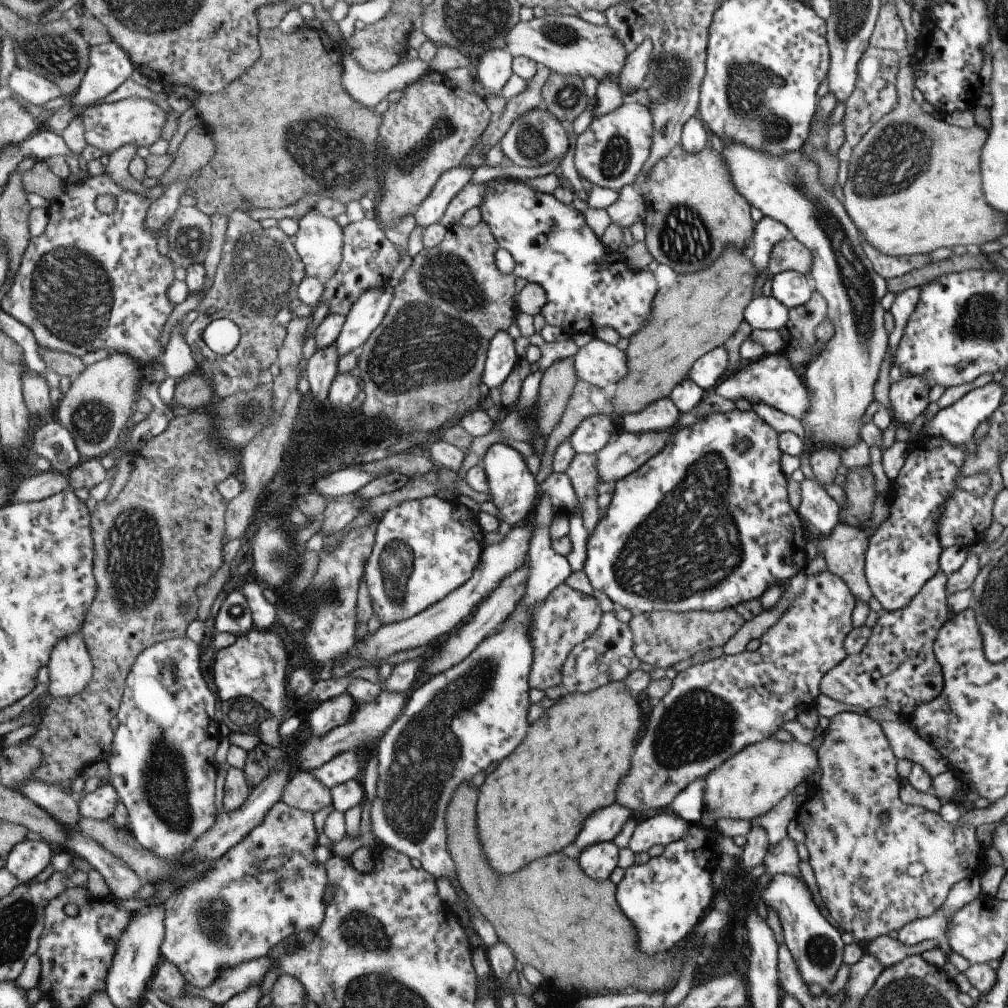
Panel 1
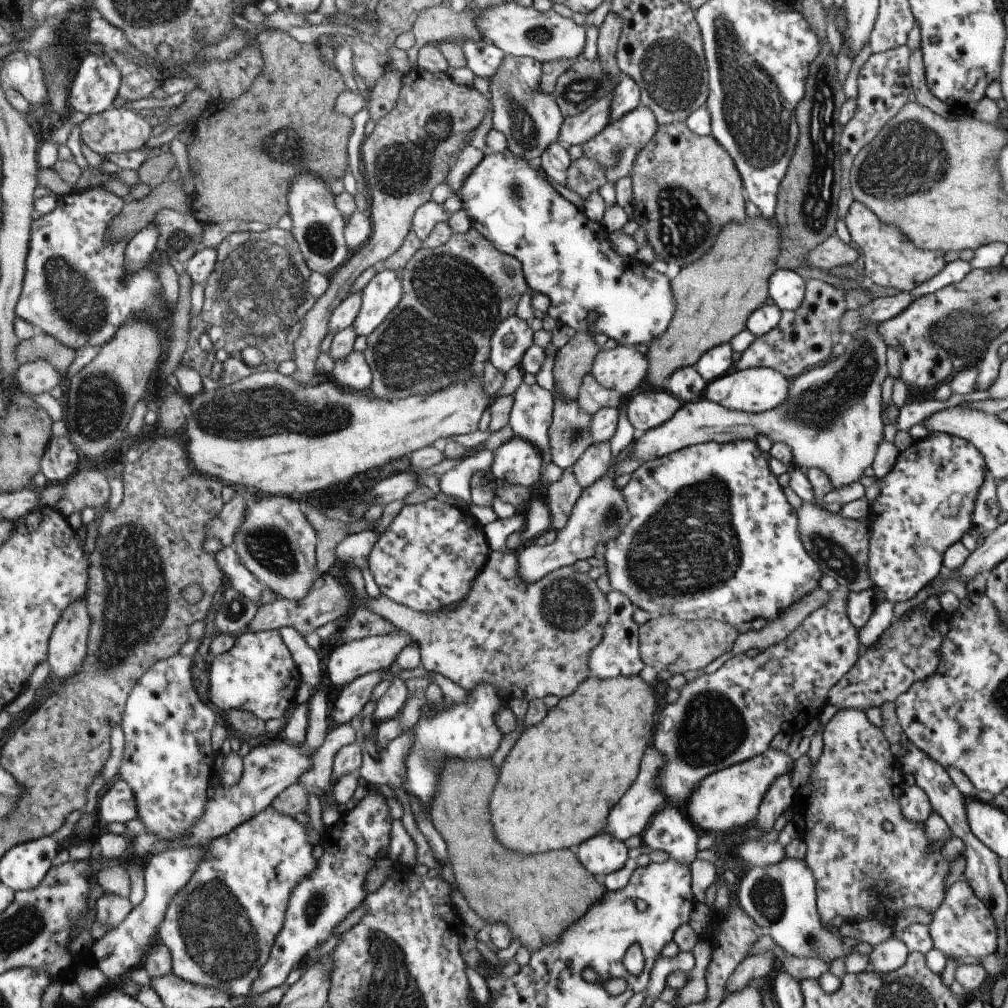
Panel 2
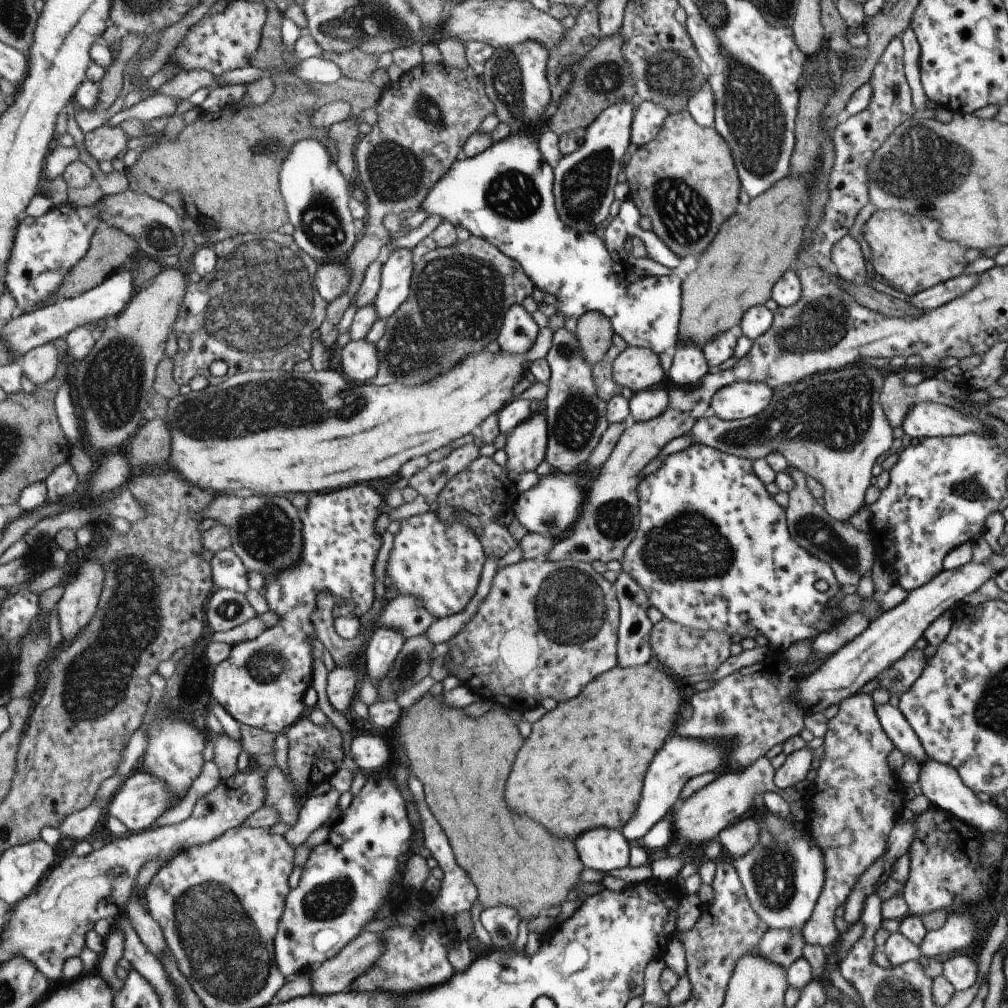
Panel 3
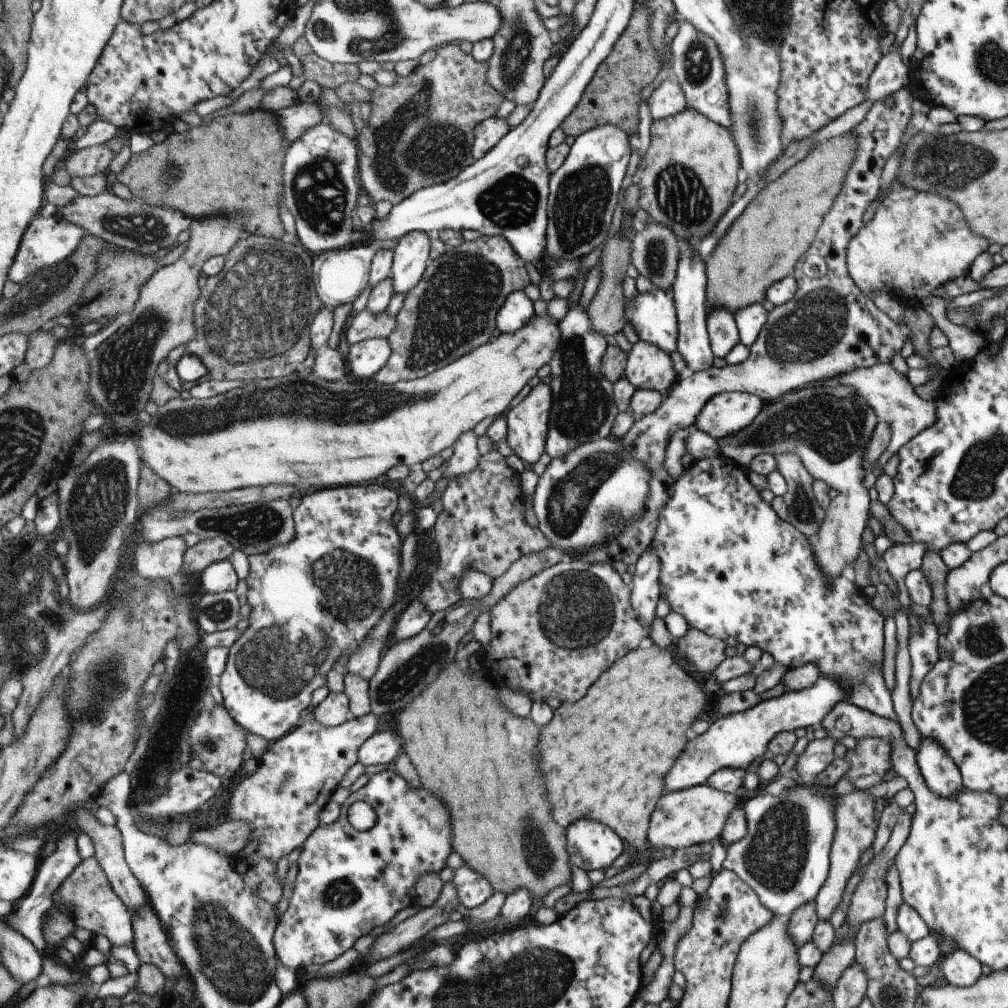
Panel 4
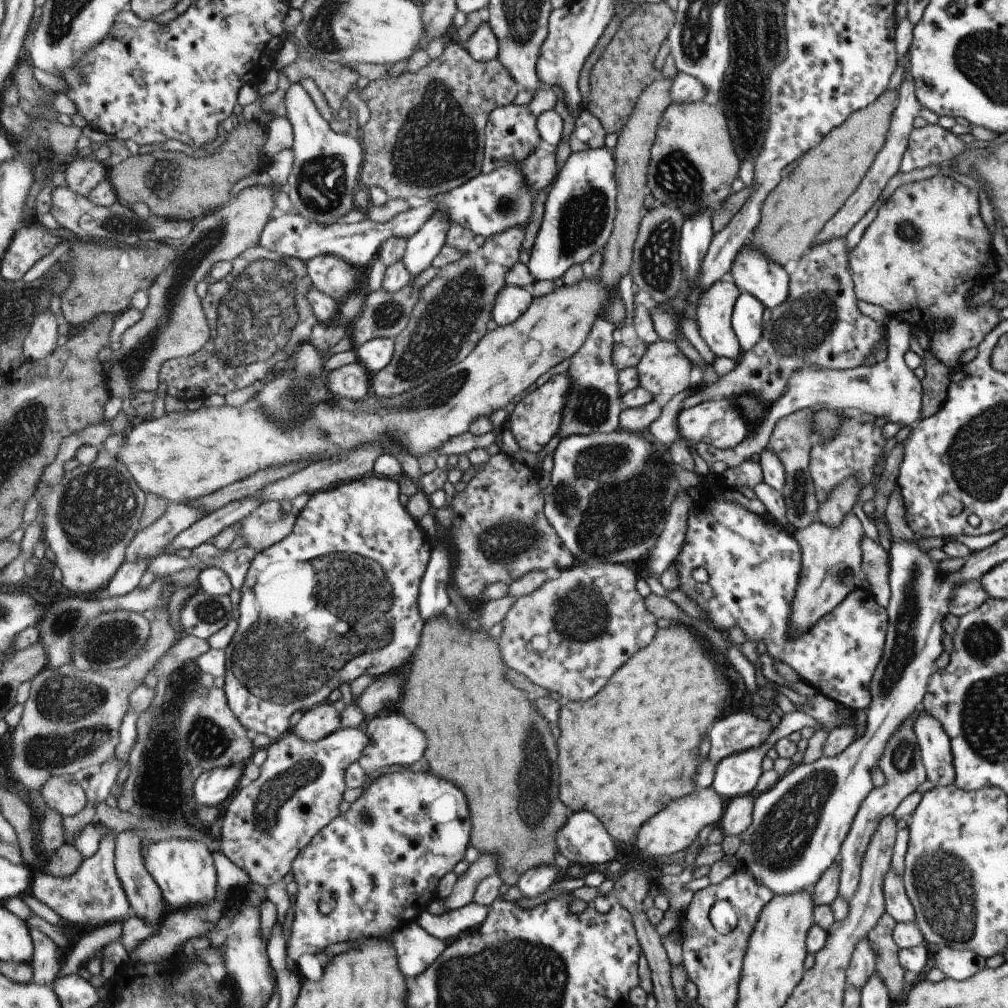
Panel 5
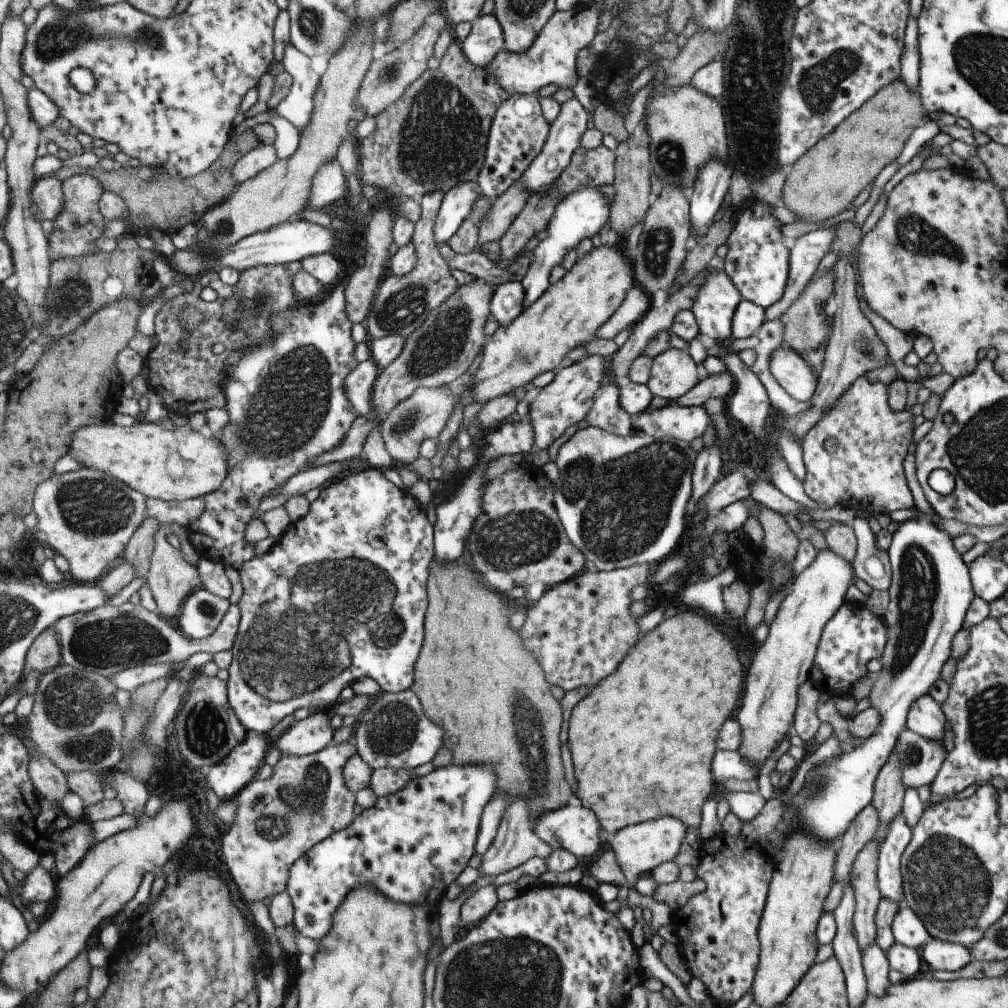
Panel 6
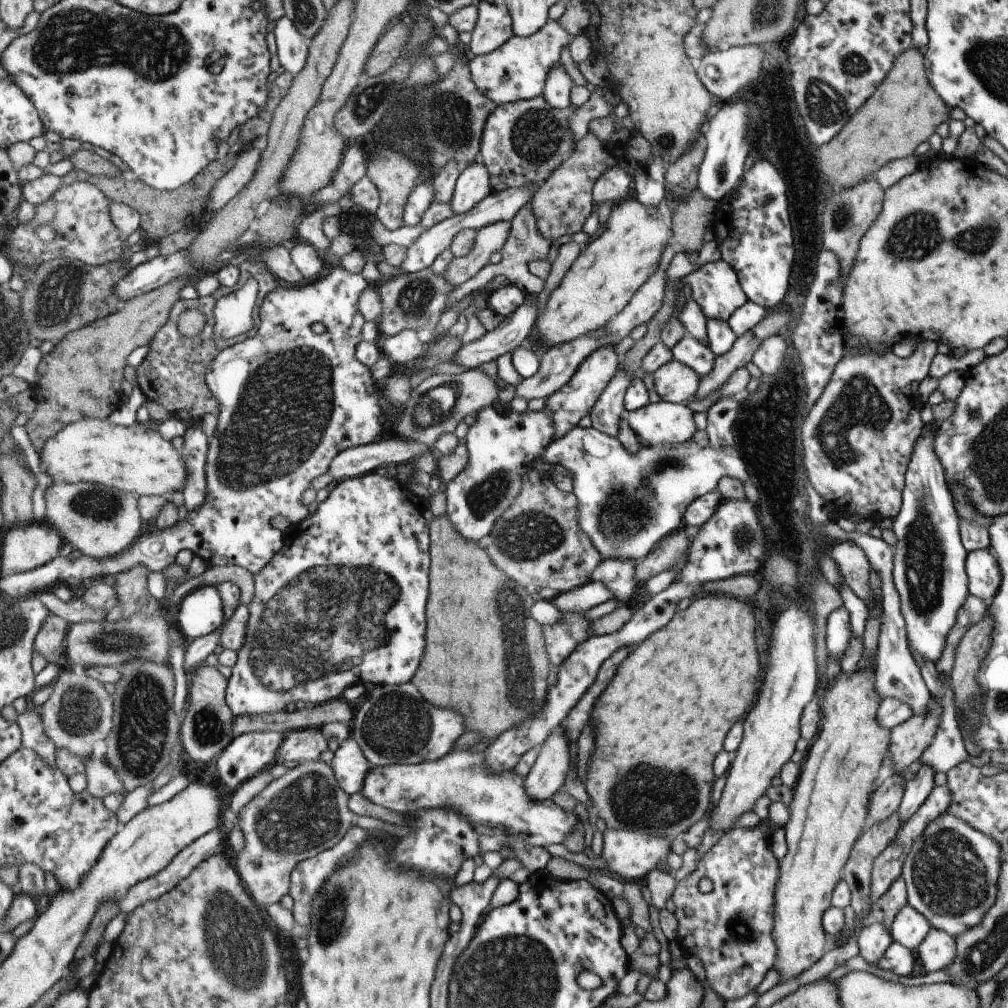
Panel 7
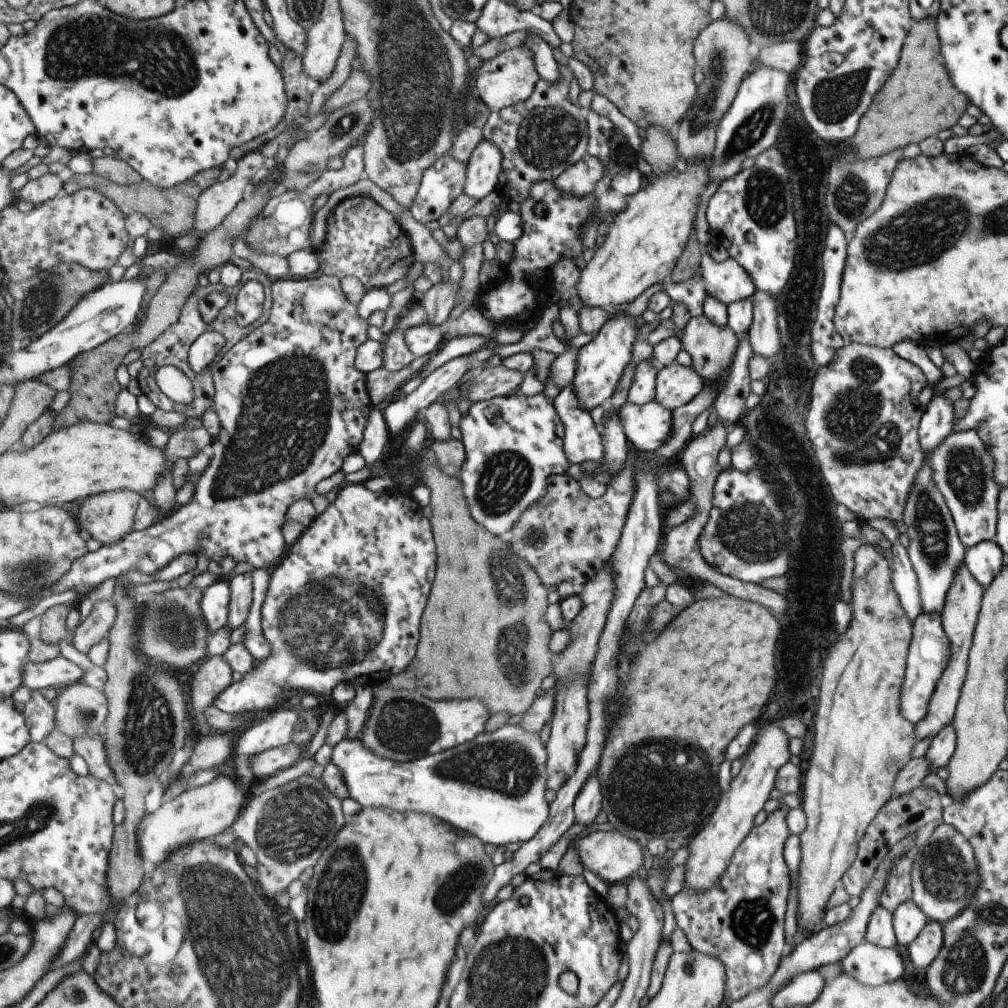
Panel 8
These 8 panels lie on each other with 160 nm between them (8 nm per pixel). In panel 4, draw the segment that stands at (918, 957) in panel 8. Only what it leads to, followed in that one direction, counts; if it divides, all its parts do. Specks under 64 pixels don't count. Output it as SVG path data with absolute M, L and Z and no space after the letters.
M955 949L941 959L941 972L947 983L966 987L982 975L981 963L964 950Z

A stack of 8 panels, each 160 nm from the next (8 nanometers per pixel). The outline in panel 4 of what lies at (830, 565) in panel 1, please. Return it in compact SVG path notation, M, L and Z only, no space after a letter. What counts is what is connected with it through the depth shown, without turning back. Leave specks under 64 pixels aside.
M775 453L776 470L786 482L782 499L786 504L786 521L807 539L813 538L824 510L815 503L812 491L814 478L806 471L801 459L793 453Z

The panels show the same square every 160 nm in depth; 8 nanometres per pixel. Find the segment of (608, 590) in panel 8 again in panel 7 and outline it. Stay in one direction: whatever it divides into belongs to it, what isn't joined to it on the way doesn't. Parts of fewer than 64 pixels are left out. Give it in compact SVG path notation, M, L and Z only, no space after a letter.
M560 725L561 730L557 734L550 734L547 742L542 744L540 749L539 758L533 765L531 772L528 773L526 778L526 787L528 788L528 796L530 799L542 801L550 799L555 792L560 791L569 776L571 770L571 752L569 752L569 736L567 732Z

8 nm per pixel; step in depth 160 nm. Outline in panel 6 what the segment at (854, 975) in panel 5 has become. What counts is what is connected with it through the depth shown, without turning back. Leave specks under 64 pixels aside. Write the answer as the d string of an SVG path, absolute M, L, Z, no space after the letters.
M875 839L866 842L854 856L848 872L854 894L852 928L860 952L874 941L876 935L874 914L881 898L876 875L880 846L880 842Z

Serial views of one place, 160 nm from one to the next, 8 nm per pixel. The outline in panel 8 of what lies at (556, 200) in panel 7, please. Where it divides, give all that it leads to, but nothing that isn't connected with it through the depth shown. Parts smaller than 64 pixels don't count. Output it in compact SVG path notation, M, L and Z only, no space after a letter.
M587 154L553 182L557 188L561 188L561 192L567 192L571 196L591 196L597 180L601 178L601 172L603 172L601 161Z

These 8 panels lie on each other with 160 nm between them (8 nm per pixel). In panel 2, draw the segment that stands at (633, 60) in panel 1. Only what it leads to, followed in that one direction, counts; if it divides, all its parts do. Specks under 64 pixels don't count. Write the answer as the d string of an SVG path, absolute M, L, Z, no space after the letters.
M621 76L615 90L610 94L608 104L608 124L615 123L628 112L640 105L638 84L630 76Z

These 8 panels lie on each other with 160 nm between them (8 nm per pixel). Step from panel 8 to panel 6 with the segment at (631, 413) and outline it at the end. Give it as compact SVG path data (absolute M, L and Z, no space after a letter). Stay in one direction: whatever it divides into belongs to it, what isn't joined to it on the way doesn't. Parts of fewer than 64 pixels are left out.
M675 403L666 404L664 407L656 408L656 409L647 409L646 411L640 412L632 416L631 419L632 426L634 431L645 433L648 437L653 438L661 438L661 437L669 437L670 439L675 439L678 441L690 441L693 438L699 438L699 436L703 436L703 432L705 432L705 428L707 426L713 426L715 429L715 437L716 437L716 427L712 424L712 420L710 420L710 416L705 413L703 407L684 407Z

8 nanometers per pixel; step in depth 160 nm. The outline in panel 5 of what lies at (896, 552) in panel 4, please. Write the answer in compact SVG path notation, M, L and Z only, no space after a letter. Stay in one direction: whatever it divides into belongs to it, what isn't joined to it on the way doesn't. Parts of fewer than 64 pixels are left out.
M921 704L916 707L914 712L910 715L910 718L897 727L889 737L888 743L885 745L883 754L878 762L878 767L883 773L885 784L873 788L873 790L861 801L860 807L852 820L849 832L841 843L837 858L840 864L840 877L838 878L836 896L843 898L847 904L851 900L851 897L856 893L860 875L860 864L864 852L866 851L866 846L868 845L869 839L871 838L877 823L884 816L891 815L899 802L901 802L907 794L911 794L911 792L917 790L917 786L927 779L920 757L919 745L912 729L914 716L920 710Z

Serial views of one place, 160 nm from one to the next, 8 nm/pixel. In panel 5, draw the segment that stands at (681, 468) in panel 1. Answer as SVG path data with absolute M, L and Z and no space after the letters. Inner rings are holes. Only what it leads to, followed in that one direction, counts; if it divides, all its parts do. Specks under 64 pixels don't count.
M716 474L711 485L705 482L699 487L701 499L698 504L693 506L690 502L683 546L673 560L679 577L678 589L693 599L714 625L717 624L723 630L739 626L745 632L745 638L755 642L763 640L772 660L783 661L790 666L800 676L800 680L813 687L817 694L826 696L837 704L845 704L852 712L865 710L870 701L868 686L871 675L881 660L884 647L884 634L888 625L886 610L873 600L866 589L853 589L806 633L793 638L787 619L797 586L801 549L791 535L780 530L779 524L775 525L763 516L729 503L724 498L728 489L721 474ZM698 566L703 567L708 574L708 580L703 584L695 582L691 577L691 570Z

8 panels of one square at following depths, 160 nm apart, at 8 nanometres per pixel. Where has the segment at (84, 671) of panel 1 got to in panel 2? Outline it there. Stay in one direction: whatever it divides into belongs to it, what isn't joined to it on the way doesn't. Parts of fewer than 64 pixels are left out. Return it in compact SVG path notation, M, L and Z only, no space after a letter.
M85 596L63 611L52 632L48 662L60 682L73 676L84 663L91 630L92 616Z

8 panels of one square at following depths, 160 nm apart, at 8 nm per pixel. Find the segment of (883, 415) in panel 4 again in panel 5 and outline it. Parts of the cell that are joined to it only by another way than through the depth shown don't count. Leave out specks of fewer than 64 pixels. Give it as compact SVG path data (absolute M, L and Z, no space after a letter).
M892 317L887 324L886 343L888 344L885 360L874 365L855 367L854 369L826 369L817 365L807 365L794 370L787 379L783 394L770 404L769 412L759 424L735 448L727 451L713 448L705 443L697 443L694 448L699 458L708 465L722 460L729 467L737 466L741 461L756 458L761 449L765 449L775 421L782 416L815 405L827 405L831 409L858 408L873 416L887 416L887 422L899 424L900 428L909 426L920 415L922 386L913 375L912 367L904 363L904 354L908 351L911 326L900 318Z

